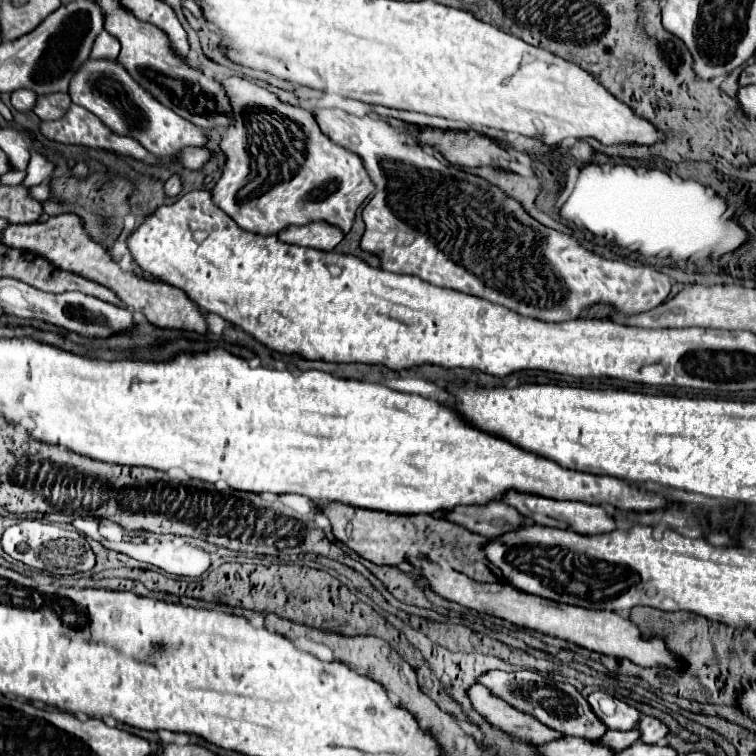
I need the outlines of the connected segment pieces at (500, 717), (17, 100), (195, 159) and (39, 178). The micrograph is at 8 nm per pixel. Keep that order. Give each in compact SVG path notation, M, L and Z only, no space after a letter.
M474 684L468 688L468 698L472 702L472 708L484 716L494 728L508 734L512 740L522 740L528 744L544 744L548 740L554 740L562 736L560 732L554 732L540 724L538 720L524 716L516 708L510 708L508 704L502 704L488 688L482 684Z
M18 90L12 94L12 106L18 112L26 112L32 110L37 100L37 94L32 90Z
M190 146L190 148L184 148L184 150L182 150L182 154L178 156L178 160L180 160L186 168L190 168L190 170L200 170L202 164L204 164L210 156L212 156L210 150Z
M34 150L31 152L31 161L32 166L28 166L29 172L26 173L26 177L22 182L22 184L26 187L39 185L57 168L52 162Z

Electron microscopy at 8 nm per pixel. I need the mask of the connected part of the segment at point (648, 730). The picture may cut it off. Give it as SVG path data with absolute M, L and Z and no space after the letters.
M642 716L636 728L640 730L640 740L646 744L662 744L668 734L668 728L658 718L652 716Z

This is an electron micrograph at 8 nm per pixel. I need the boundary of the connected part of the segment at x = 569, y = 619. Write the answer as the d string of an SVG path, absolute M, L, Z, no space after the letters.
M424 568L422 570L422 578L428 580L428 586L432 588L432 592L436 592L438 596L456 602L460 606L466 606L470 610L478 610L490 616L498 616L502 620L508 620L516 626L522 628L530 628L530 630L538 630L542 634L550 634L568 642L574 642L578 646L584 646L588 650L600 652L600 654L610 654L616 658L628 658L640 666L652 666L652 664L674 664L674 656L670 656L666 652L666 646L662 644L662 640L642 640L638 628L628 620L618 616L616 612L606 612L606 610L586 610L586 608L578 608L578 606L570 606L570 604L562 604L562 602L554 602L542 596L534 596L534 594L526 594L520 592L518 588L510 586L510 584L498 584L498 582L476 582L472 578L468 578L466 574L460 574L452 568Z

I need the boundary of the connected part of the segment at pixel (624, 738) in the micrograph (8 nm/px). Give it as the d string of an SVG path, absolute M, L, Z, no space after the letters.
M608 730L602 738L598 738L598 744L604 744L606 748L612 748L614 752L628 748L630 744L634 744L638 740L638 730L626 730L626 732L616 732L616 730Z

